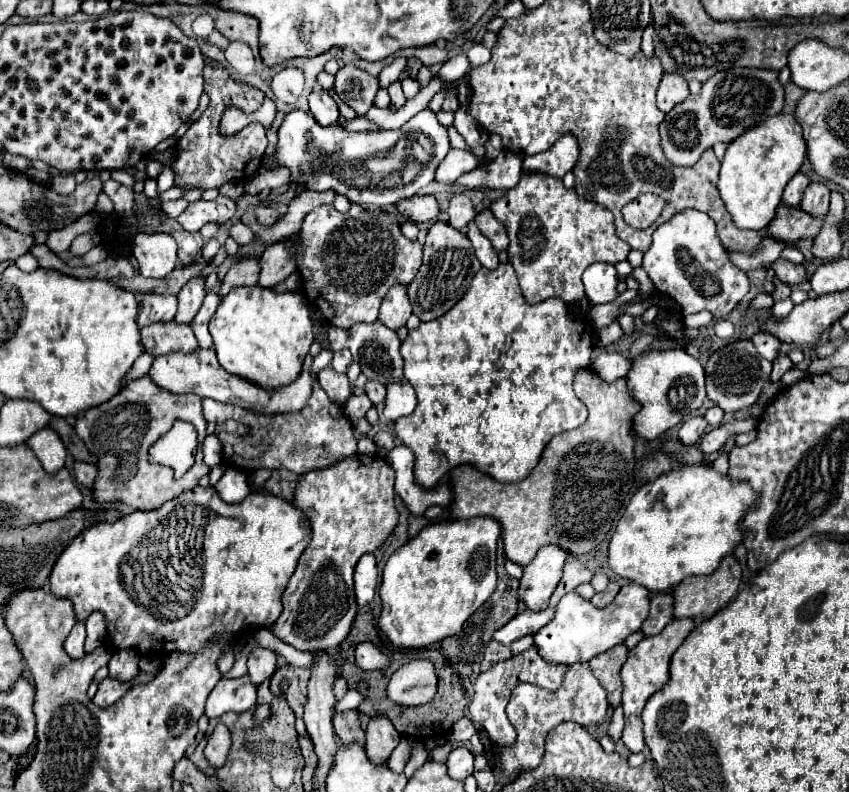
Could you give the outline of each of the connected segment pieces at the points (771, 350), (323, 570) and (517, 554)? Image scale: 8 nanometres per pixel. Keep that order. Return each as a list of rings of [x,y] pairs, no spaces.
[[[754,334],[754,336],[752,336],[752,342],[756,344],[756,350],[760,352],[760,356],[764,356],[764,358],[770,360],[770,362],[774,362],[774,360],[780,356],[780,352],[782,352],[780,340],[776,340],[774,336]]]
[[[356,454],[330,468],[312,470],[302,476],[292,504],[310,520],[312,540],[282,594],[284,610],[272,628],[274,636],[304,652],[340,646],[358,612],[352,582],[354,566],[360,556],[380,548],[396,528],[398,510],[394,498],[394,468],[376,454]]]
[[[580,370],[574,380],[574,392],[586,404],[588,420],[576,430],[554,436],[546,444],[538,466],[522,482],[500,484],[490,476],[474,470],[472,466],[458,466],[448,476],[454,490],[454,500],[450,504],[450,520],[462,520],[472,516],[496,518],[502,526],[504,556],[520,566],[532,562],[536,552],[546,544],[554,544],[572,556],[588,554],[614,530],[616,522],[624,514],[624,508],[628,506],[636,490],[634,486],[636,458],[634,458],[634,438],[632,438],[630,420],[640,410],[640,404],[636,404],[636,400],[628,396],[626,380],[620,378],[612,384],[606,384],[600,378],[596,378],[592,372]]]

